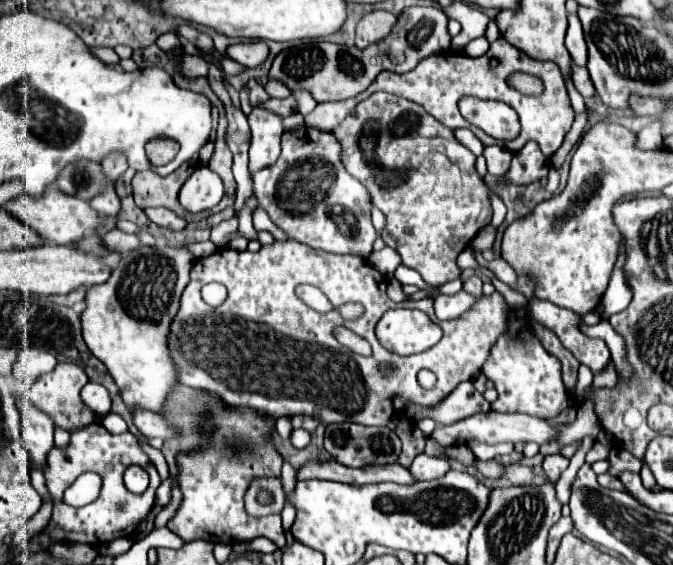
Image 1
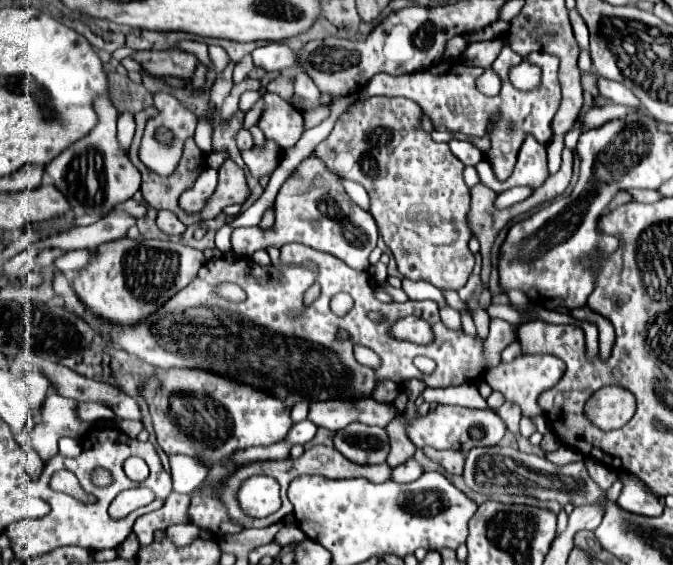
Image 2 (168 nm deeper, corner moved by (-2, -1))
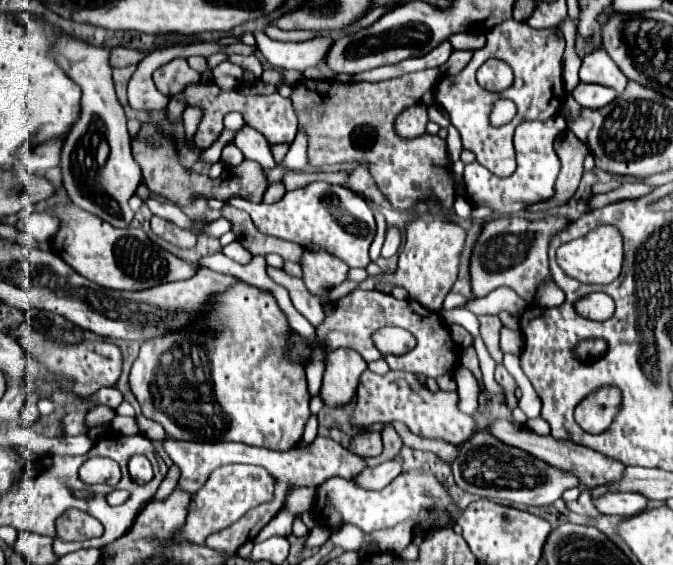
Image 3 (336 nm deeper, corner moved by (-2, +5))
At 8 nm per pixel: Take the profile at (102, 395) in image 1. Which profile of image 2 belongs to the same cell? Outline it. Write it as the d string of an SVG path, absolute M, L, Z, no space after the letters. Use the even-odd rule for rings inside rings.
M81 403L77 405L77 419L85 423L95 423L99 419L115 419L115 413L101 403Z

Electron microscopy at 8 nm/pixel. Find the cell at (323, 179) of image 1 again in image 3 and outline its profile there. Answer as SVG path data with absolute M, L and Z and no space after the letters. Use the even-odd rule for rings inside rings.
M309 183L303 189L287 191L281 201L273 204L252 203L241 197L233 197L227 203L251 215L255 227L263 235L293 241L307 251L323 249L343 259L349 267L369 265L369 245L375 237L375 217L365 199L343 185Z

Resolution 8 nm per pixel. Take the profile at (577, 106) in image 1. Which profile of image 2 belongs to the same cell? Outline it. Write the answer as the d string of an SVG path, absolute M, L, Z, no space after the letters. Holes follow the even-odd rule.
M577 121L573 124L573 127L569 130L568 134L565 136L565 147L569 148L576 154L576 146L579 139L579 135L581 134L581 129L579 123Z

